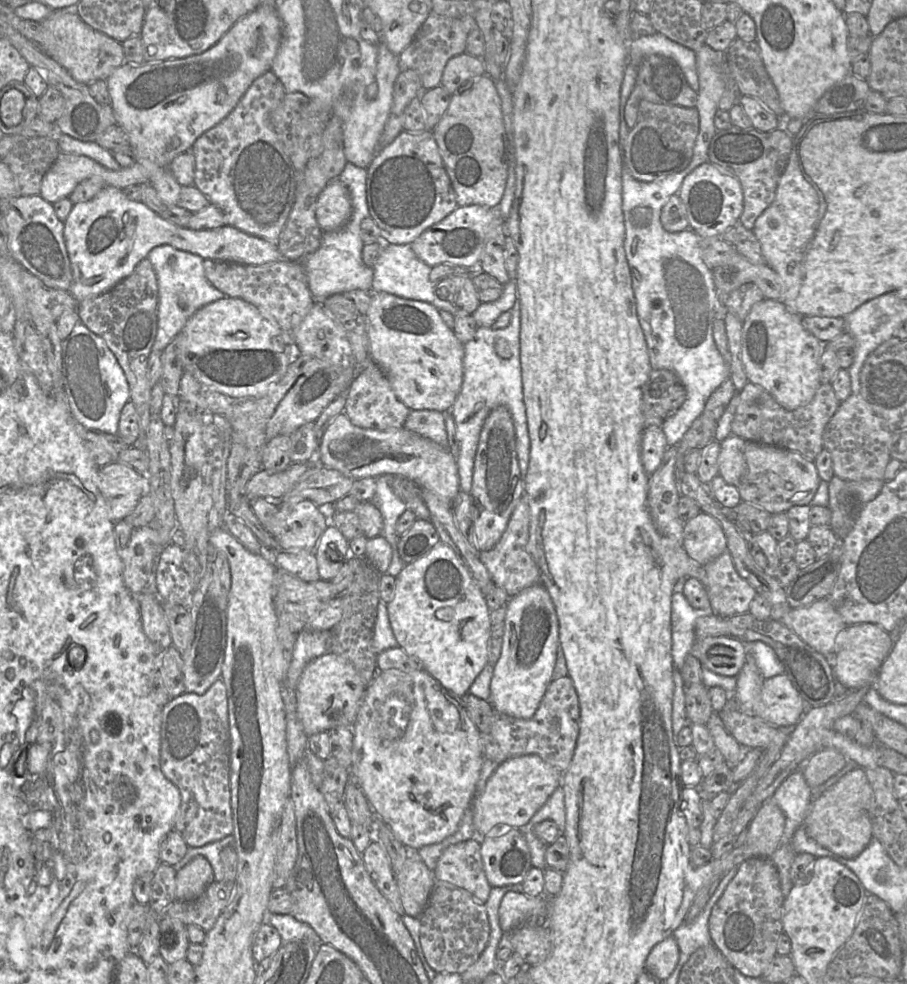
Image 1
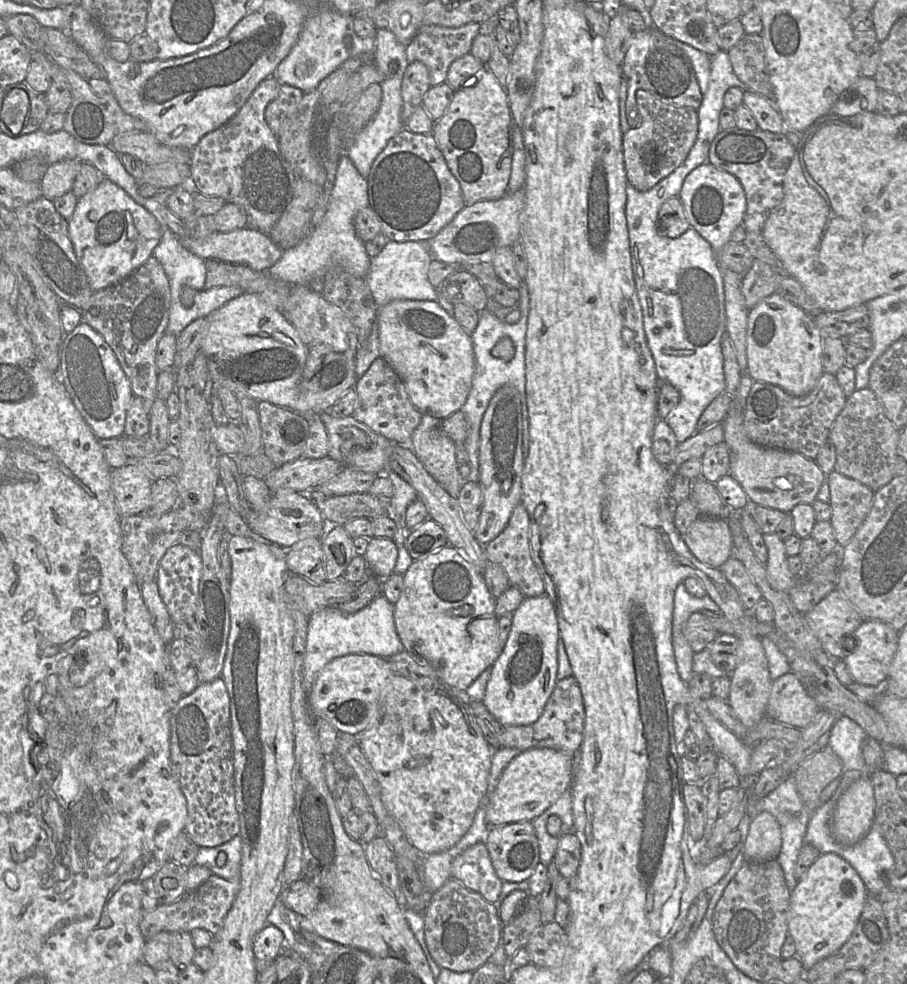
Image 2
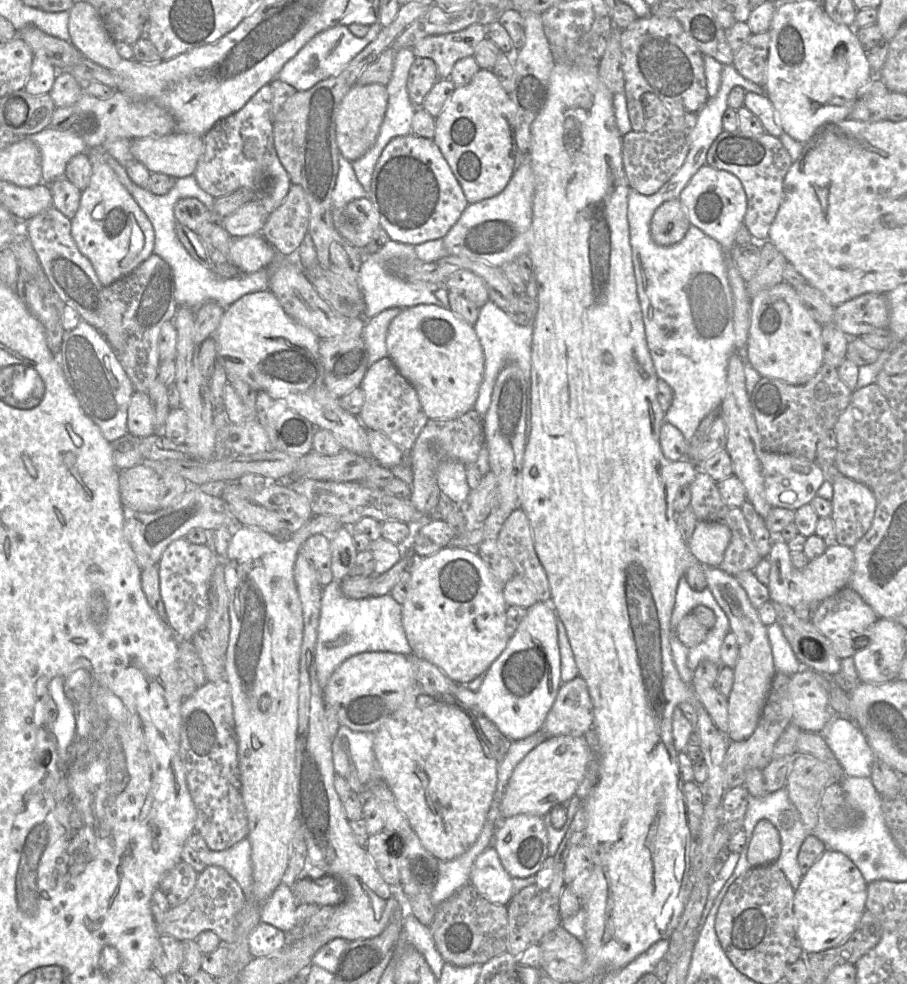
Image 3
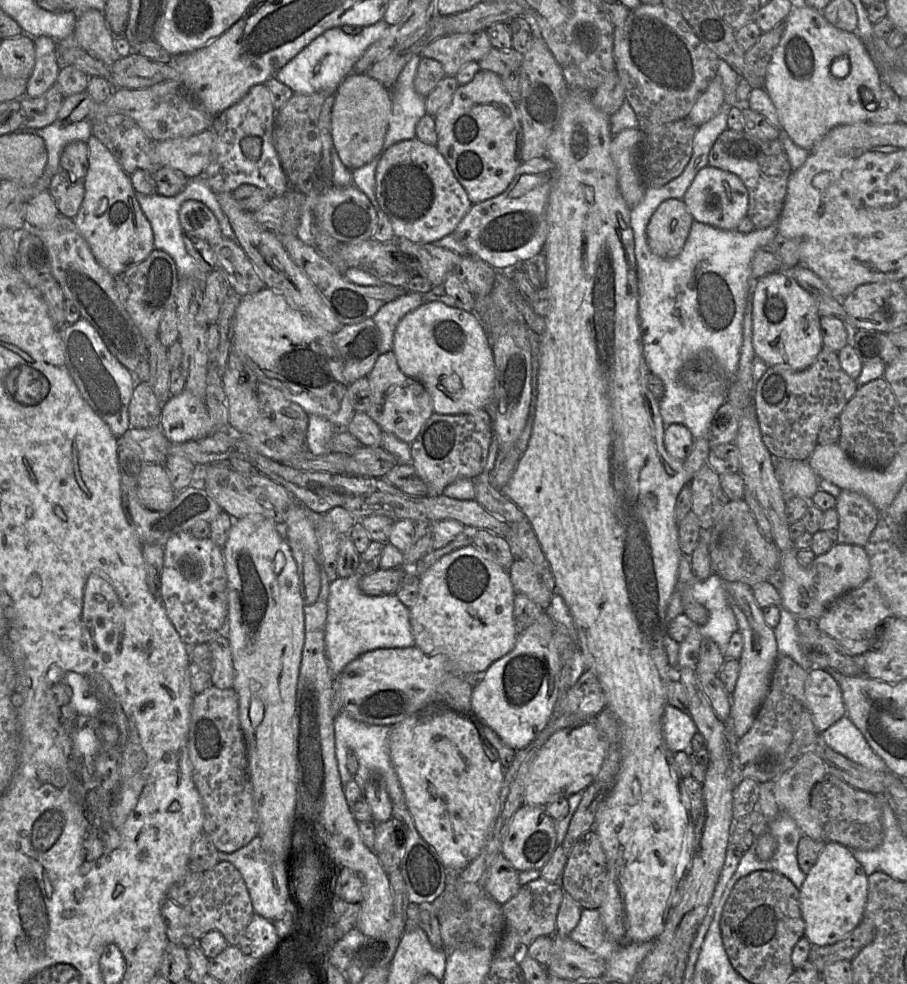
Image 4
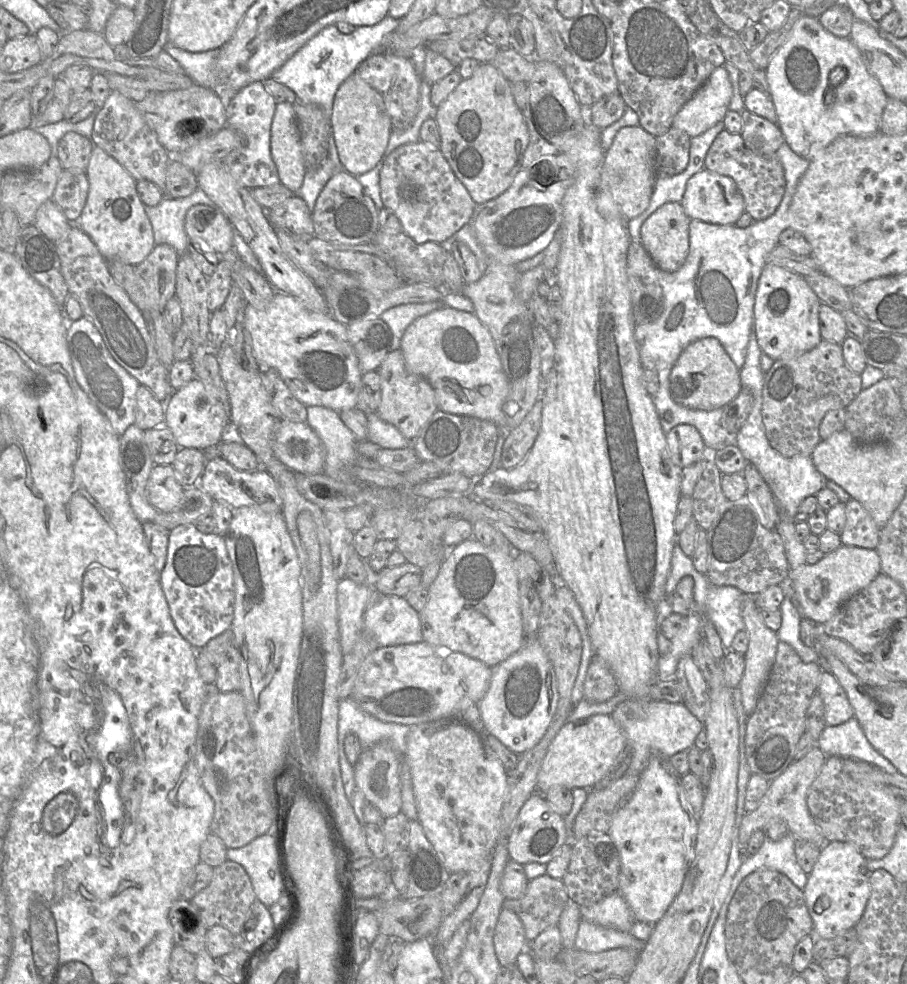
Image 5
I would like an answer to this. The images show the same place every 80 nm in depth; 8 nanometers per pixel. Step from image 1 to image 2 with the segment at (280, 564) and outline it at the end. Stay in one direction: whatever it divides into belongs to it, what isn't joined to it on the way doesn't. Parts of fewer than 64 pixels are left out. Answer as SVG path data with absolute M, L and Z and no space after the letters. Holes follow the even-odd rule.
M308 538L283 549L289 573L300 575L315 585L327 581L321 538Z

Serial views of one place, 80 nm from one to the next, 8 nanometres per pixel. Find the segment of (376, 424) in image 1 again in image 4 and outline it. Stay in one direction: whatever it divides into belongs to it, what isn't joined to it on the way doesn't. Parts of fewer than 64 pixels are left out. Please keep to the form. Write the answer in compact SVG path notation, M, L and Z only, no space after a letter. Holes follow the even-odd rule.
M393 351L381 354L366 377L371 388L371 403L366 414L376 422L383 432L392 433L401 441L411 444L416 439L425 422L434 413L433 403L426 388L421 382L406 376L400 370Z

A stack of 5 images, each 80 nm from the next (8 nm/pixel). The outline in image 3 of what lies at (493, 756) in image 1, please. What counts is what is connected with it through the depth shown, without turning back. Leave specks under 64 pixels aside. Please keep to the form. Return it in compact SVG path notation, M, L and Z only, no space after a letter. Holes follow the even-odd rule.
M579 675L561 684L540 731L551 738L585 736L592 729L592 701L585 680Z

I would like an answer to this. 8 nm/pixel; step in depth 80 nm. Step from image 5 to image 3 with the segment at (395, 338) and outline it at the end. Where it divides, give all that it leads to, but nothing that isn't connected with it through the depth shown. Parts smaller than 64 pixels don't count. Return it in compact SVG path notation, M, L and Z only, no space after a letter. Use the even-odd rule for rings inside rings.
M393 307L381 311L369 319L362 332L362 339L368 353L369 367L378 360L388 355L386 337L388 329L393 319L398 316L405 308Z

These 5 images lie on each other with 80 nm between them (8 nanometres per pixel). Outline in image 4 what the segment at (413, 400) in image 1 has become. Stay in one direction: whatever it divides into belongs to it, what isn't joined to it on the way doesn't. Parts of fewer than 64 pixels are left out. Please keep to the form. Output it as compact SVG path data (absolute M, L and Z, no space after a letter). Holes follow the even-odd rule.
M440 302L423 304L399 321L392 351L400 370L426 388L434 413L469 414L484 410L494 397L496 368L491 342L474 312Z

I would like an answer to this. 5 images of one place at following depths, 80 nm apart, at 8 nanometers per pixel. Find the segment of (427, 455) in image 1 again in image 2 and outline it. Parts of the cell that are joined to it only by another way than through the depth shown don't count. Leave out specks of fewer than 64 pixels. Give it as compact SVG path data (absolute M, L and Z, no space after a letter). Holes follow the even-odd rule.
M324 412L319 415L319 418L328 433L328 457L341 463L345 467L378 475L385 474L389 470L389 458L395 443L371 431L367 426L355 420L352 416L334 417Z

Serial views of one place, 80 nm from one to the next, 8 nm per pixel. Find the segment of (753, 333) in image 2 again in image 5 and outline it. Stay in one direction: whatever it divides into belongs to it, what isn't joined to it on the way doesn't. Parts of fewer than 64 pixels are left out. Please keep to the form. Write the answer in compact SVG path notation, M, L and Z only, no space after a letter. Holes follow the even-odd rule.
M768 263L759 277L754 303L754 332L762 353L773 360L791 359L816 347L822 340L820 300L805 277Z

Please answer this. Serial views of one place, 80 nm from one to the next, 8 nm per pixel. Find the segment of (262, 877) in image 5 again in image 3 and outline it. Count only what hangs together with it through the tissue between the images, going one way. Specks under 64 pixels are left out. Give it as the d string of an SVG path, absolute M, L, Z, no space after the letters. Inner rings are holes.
M247 838L242 839L224 851L209 851L206 865L224 868L236 880L246 897L250 897L253 884L251 863L251 844ZM282 882L261 908L261 921L275 926L285 934L296 925L297 901L292 888Z

